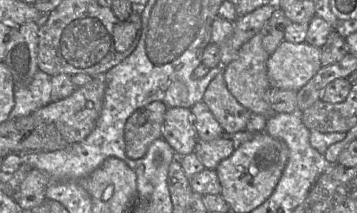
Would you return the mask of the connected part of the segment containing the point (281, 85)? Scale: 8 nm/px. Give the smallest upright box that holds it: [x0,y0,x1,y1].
[267,40,321,91]

